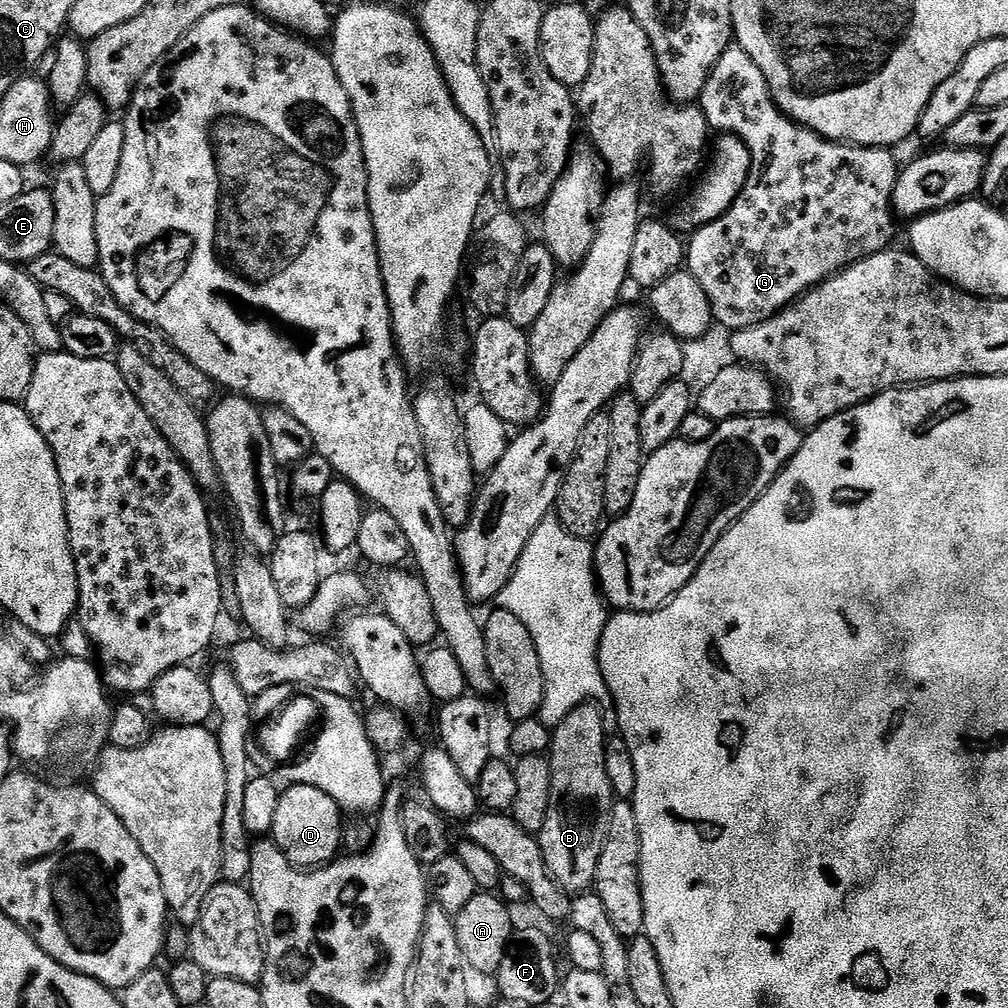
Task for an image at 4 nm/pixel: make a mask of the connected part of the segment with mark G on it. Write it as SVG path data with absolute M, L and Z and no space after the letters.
M729 46L724 49L716 59L716 63L708 69L708 77L698 97L698 107L704 111L708 120L709 129L724 128L725 133L738 136L744 142L746 149L748 177L744 179L744 185L734 198L726 211L717 220L711 220L701 228L691 233L692 241L689 239L686 244L686 268L692 276L706 290L706 298L712 307L712 318L717 325L725 324L728 330L735 330L741 326L747 326L763 317L779 311L793 298L801 295L805 290L817 285L820 281L838 272L841 268L850 264L853 260L859 259L869 250L880 250L889 243L888 235L892 232L892 190L896 184L898 175L898 163L891 156L887 147L872 148L868 144L849 144L828 140L818 135L814 130L805 128L804 125L796 123L772 101L772 93L768 91L768 84L764 80L762 70L739 46Z

